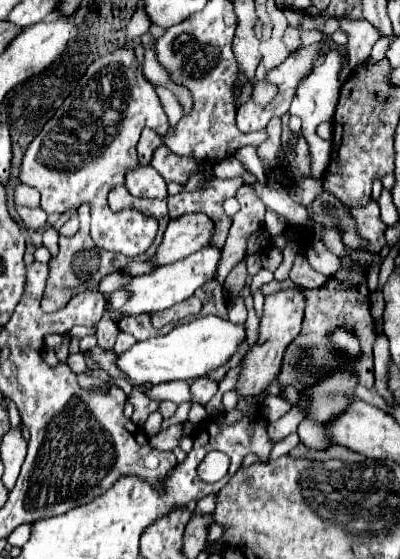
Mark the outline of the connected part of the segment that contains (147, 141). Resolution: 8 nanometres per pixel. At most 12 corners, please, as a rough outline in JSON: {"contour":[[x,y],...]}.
{"contour":[[145,130],[137,144],[143,166],[151,164],[153,152],[161,146],[161,136]]}

